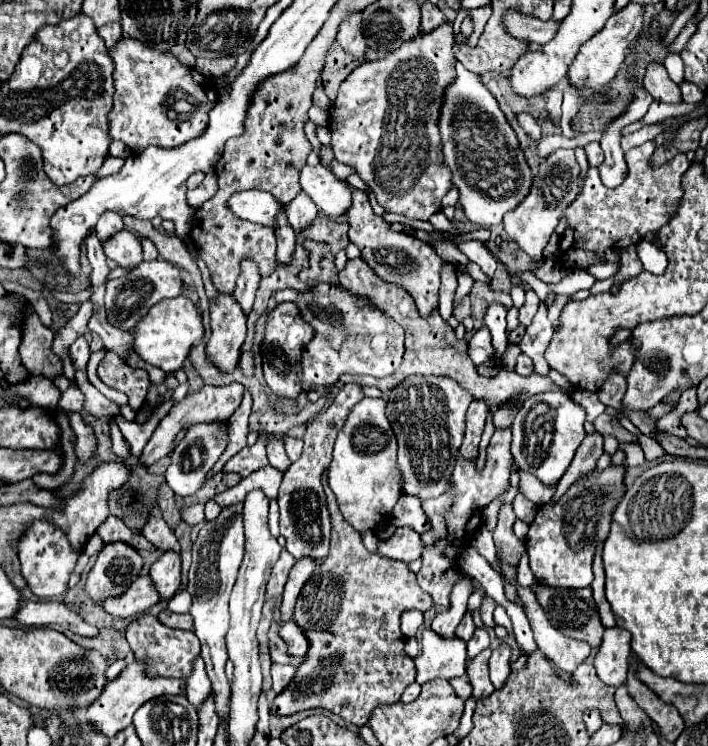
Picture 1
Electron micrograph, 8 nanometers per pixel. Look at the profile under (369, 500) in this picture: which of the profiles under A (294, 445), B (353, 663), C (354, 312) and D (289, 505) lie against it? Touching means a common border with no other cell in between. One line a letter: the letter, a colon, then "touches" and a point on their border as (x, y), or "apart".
A: apart
B: touches (338, 505)
C: apart
D: touches (341, 430)

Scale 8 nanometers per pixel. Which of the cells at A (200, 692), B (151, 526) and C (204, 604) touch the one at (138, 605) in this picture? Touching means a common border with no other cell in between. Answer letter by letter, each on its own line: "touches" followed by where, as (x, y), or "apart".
A: apart
B: apart
C: apart

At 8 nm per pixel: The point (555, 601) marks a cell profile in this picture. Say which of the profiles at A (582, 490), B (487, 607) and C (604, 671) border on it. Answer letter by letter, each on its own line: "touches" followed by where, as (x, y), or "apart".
A: touches (561, 586)
B: apart
C: touches (601, 638)

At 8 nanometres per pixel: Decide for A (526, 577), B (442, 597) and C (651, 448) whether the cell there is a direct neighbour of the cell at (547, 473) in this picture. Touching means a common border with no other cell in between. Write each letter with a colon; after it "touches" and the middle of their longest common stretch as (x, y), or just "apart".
A: apart
B: touches (510, 444)
C: apart

